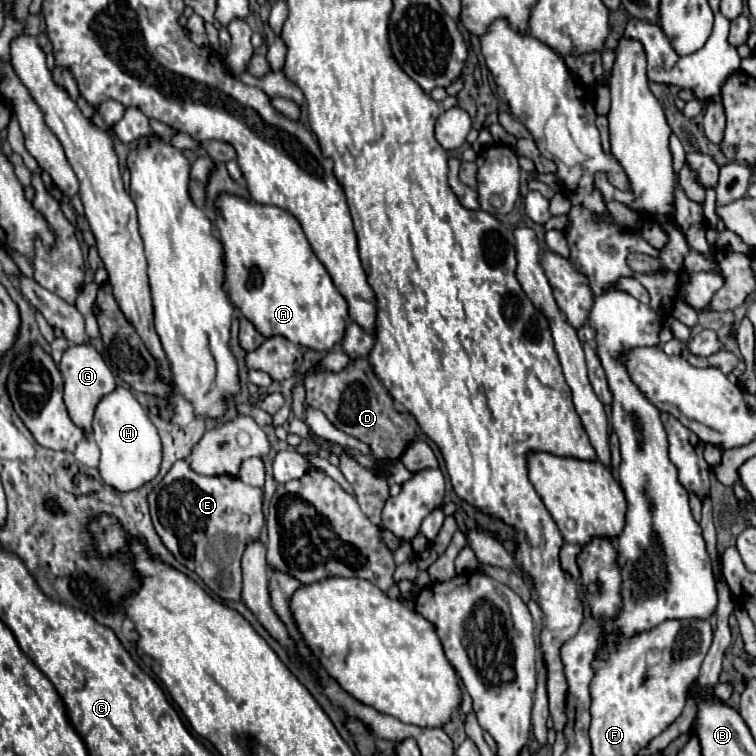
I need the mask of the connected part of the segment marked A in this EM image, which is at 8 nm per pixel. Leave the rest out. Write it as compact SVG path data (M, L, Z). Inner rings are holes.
M220 195L216 201L216 227L224 245L226 291L230 293L230 301L246 319L254 323L254 327L258 327L258 331L262 331L264 337L284 335L292 343L312 351L330 351L344 339L348 321L346 301L334 287L326 267L314 255L300 223L292 213L274 205L258 205L240 197Z

